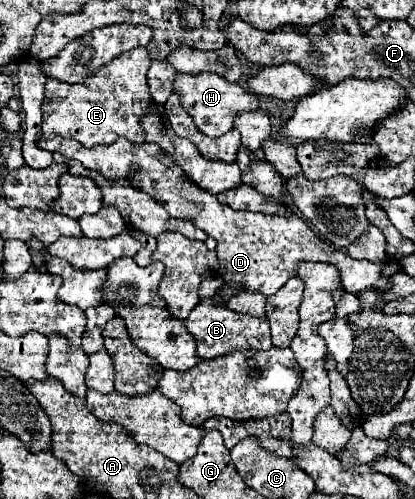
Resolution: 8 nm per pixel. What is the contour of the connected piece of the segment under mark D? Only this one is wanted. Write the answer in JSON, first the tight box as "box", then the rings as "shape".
{"box":[37,135,391,303],"shape":[[[55,135],[53,139],[39,137],[37,147],[47,151],[57,151],[65,157],[81,161],[85,167],[99,171],[105,179],[127,179],[135,189],[151,195],[155,201],[159,201],[165,211],[175,219],[187,219],[197,229],[203,229],[209,237],[217,241],[217,257],[219,257],[219,275],[225,279],[227,289],[225,295],[217,295],[219,303],[225,303],[225,297],[229,297],[237,287],[247,287],[251,291],[259,291],[263,295],[273,295],[277,289],[281,289],[295,273],[297,263],[301,261],[321,261],[321,263],[333,263],[341,277],[345,291],[359,293],[363,289],[379,289],[387,291],[391,287],[389,279],[381,275],[385,263],[369,263],[351,259],[345,251],[341,251],[335,245],[325,243],[301,217],[281,217],[281,215],[265,215],[265,213],[249,213],[249,211],[235,211],[231,207],[225,207],[217,201],[215,195],[203,191],[201,187],[195,187],[187,175],[183,175],[183,169],[173,163],[165,165],[163,149],[159,149],[155,143],[143,143],[131,147],[127,139],[117,139],[111,145],[101,147],[83,147],[75,139],[67,139],[61,135]]]}

